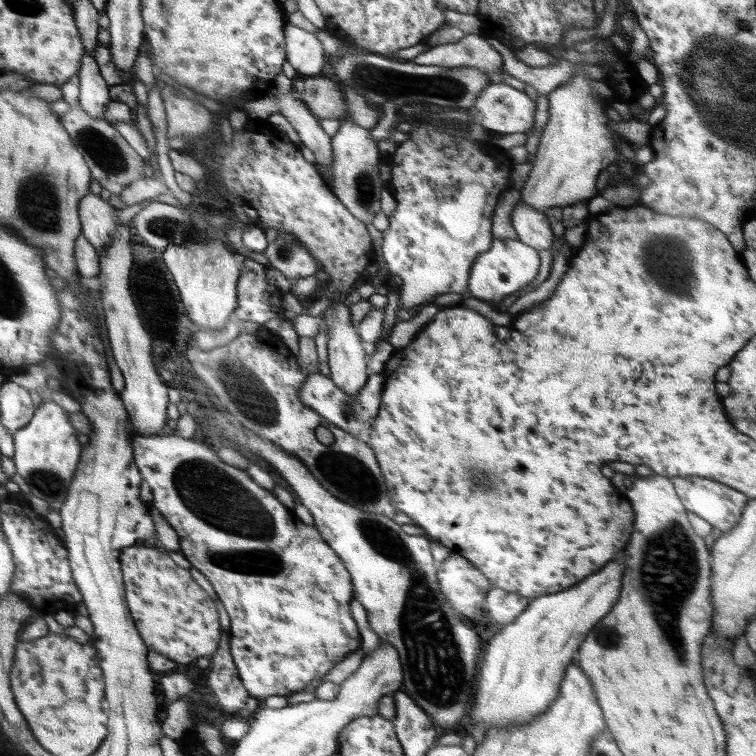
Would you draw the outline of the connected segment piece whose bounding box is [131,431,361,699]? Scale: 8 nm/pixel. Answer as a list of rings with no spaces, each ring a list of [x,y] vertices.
[[[168,431],[154,435],[142,435],[135,432],[131,441],[133,444],[134,462],[137,464],[144,482],[148,482],[151,486],[154,496],[151,506],[156,507],[166,519],[166,522],[174,528],[179,538],[180,552],[184,554],[194,568],[197,568],[206,576],[210,584],[214,586],[220,602],[226,606],[225,609],[230,614],[231,655],[236,668],[239,670],[238,676],[244,688],[247,688],[249,696],[266,699],[268,696],[276,696],[276,694],[287,697],[291,693],[302,692],[312,680],[323,678],[338,662],[341,662],[346,656],[361,648],[360,631],[356,621],[352,618],[352,614],[348,614],[348,608],[350,608],[348,606],[348,594],[350,594],[350,602],[354,599],[351,576],[348,570],[344,568],[342,560],[336,556],[336,552],[332,552],[332,548],[328,548],[328,544],[320,538],[320,532],[316,528],[310,528],[310,526],[304,524],[304,538],[302,538],[300,536],[300,528],[298,528],[300,520],[296,516],[290,516],[286,506],[280,504],[280,501],[276,499],[272,491],[268,491],[256,484],[256,481],[252,480],[252,477],[245,470],[221,461],[217,453],[203,443],[178,437]]]

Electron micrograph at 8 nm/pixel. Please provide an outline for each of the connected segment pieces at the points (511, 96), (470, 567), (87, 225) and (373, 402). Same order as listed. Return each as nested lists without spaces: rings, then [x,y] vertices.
[[[492,82],[462,113],[492,132],[514,134],[533,129],[535,101],[504,82]]]
[[[452,553],[437,567],[437,579],[446,602],[452,605],[458,615],[464,615],[476,622],[482,620],[482,614],[486,612],[485,598],[492,587],[491,582],[468,559],[456,553]]]
[[[89,192],[79,202],[78,214],[81,234],[84,235],[101,253],[110,244],[116,227],[131,224],[132,217],[149,201],[136,203],[124,209],[116,209],[105,200]]]
[[[319,370],[313,372],[304,382],[303,387],[299,390],[300,402],[314,410],[316,414],[327,418],[338,428],[344,429],[348,434],[358,438],[366,438],[371,430],[370,423],[376,417],[380,409],[382,391],[384,388],[384,377],[382,371],[378,374],[370,375],[366,384],[359,394],[349,398],[349,394],[340,390],[330,377],[323,375]]]

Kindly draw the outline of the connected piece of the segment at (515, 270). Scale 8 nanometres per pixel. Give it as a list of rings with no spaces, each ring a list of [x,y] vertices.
[[[493,238],[491,247],[477,256],[470,272],[468,294],[482,300],[501,301],[507,295],[514,294],[526,288],[530,282],[536,280],[540,270],[540,257],[538,250],[509,238]]]

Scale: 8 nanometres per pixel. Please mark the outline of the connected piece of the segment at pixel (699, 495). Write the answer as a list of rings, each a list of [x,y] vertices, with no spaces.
[[[688,475],[671,478],[671,481],[687,510],[701,516],[712,526],[722,530],[722,532],[730,530],[734,524],[737,524],[748,502],[748,497],[745,494],[714,479],[706,479],[698,475]]]

